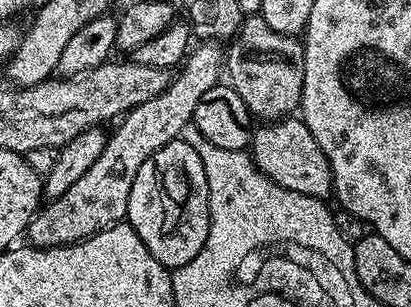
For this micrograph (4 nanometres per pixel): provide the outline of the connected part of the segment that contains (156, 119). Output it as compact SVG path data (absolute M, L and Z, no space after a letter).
M201 44L186 57L183 65L176 71L169 87L159 96L151 96L144 104L130 110L116 123L117 131L108 135L103 156L63 192L63 196L46 201L29 222L27 238L32 245L46 250L52 246L70 246L85 238L126 221L129 212L131 184L147 160L163 144L181 138L181 130L190 125L195 112L195 104L203 100L211 88L219 85L223 74L223 50L217 44Z

